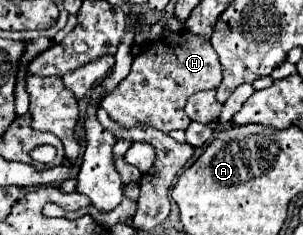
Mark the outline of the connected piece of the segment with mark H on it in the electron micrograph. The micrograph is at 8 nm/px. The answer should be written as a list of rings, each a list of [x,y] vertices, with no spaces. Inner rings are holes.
[[[182,30],[174,42],[160,42],[150,44],[144,48],[144,52],[132,62],[132,70],[114,90],[114,94],[108,94],[100,106],[114,118],[118,124],[130,128],[130,126],[152,126],[168,134],[170,130],[186,130],[190,124],[190,118],[184,112],[186,100],[198,92],[212,86],[218,86],[222,80],[222,70],[218,56],[208,40],[194,38],[192,34],[186,34]]]

